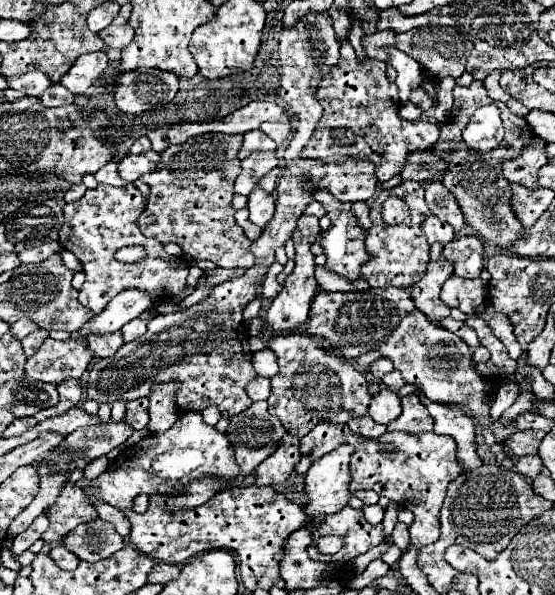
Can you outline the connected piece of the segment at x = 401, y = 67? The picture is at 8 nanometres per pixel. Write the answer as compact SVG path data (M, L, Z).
M394 46L386 48L386 52L388 52L386 64L394 66L398 70L396 86L400 90L400 100L406 102L410 98L410 92L422 84L422 68L420 68L420 64L414 58L406 56L404 52L400 52Z

